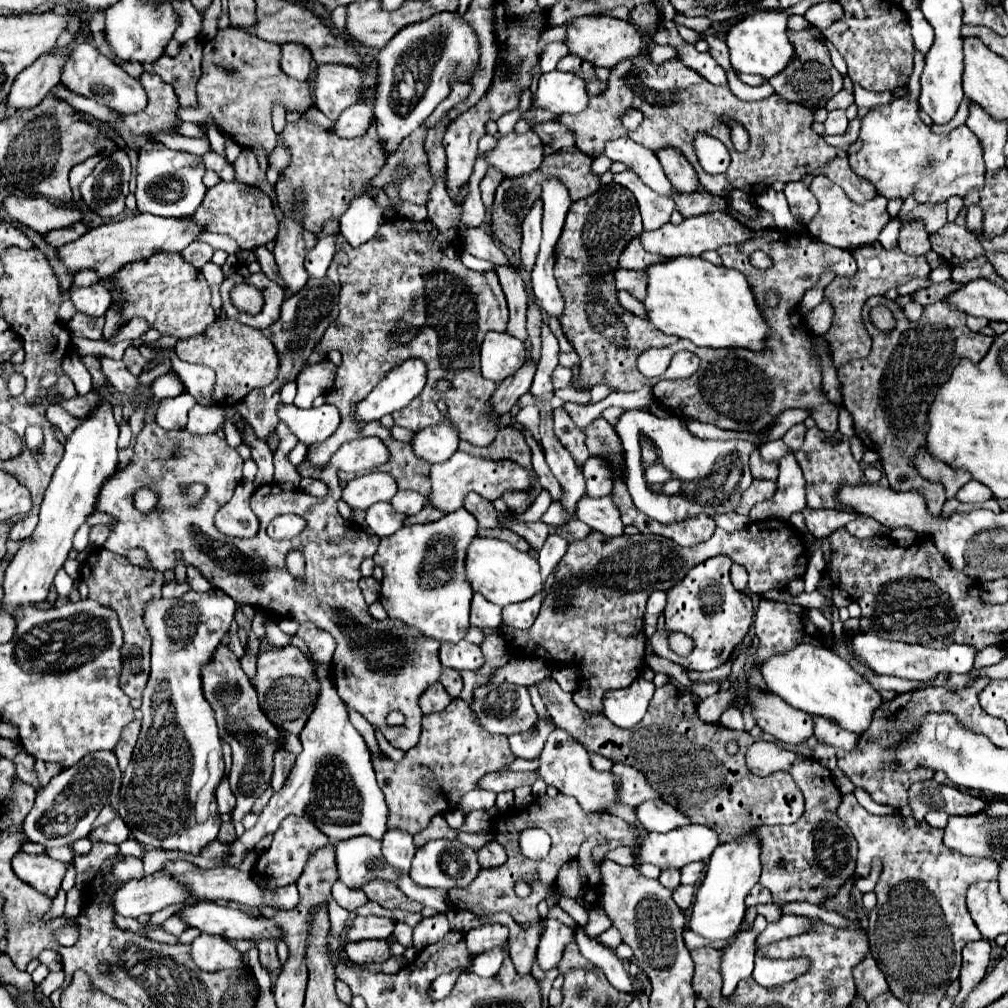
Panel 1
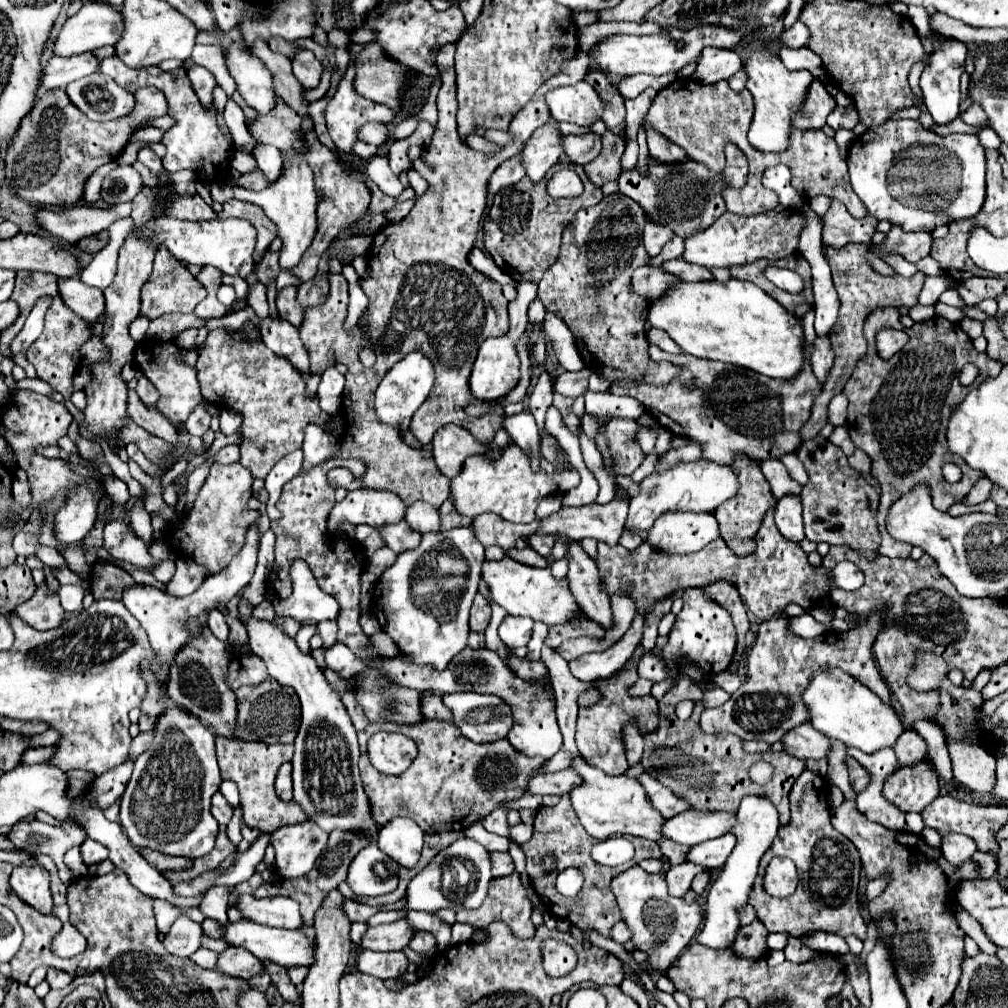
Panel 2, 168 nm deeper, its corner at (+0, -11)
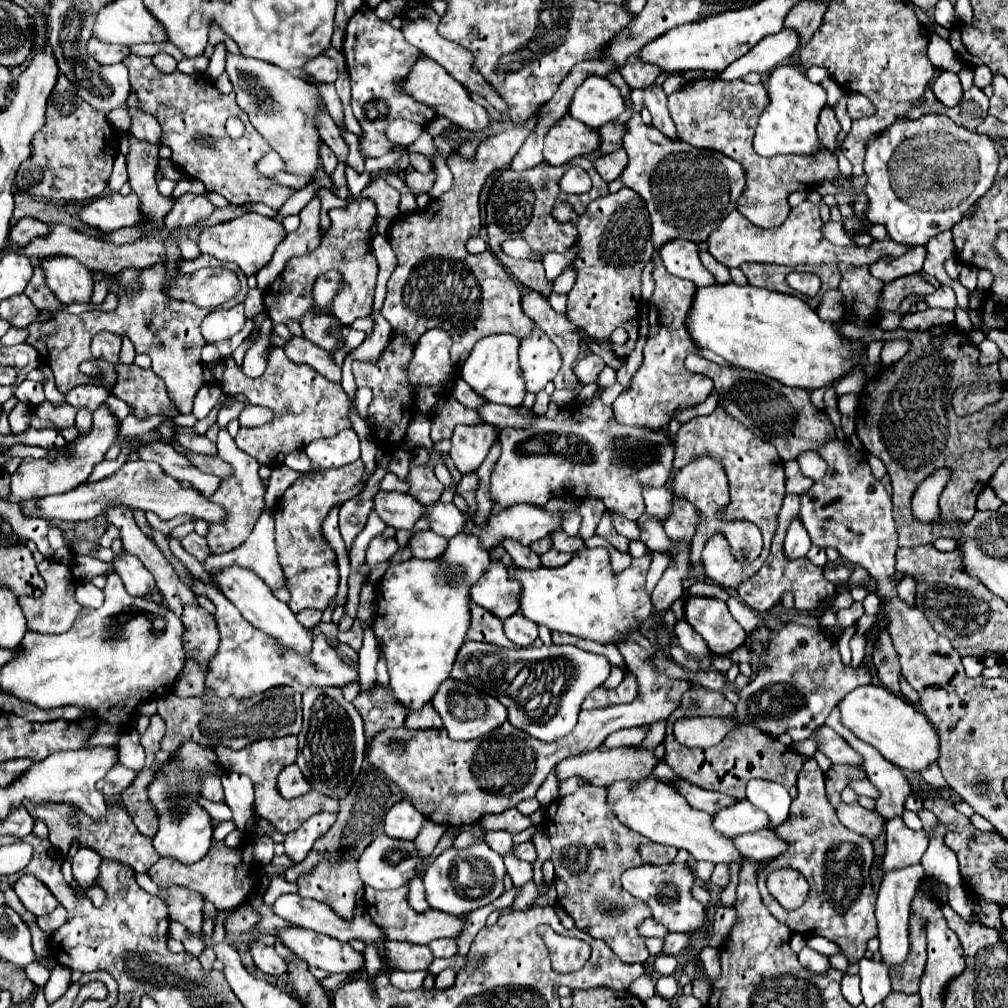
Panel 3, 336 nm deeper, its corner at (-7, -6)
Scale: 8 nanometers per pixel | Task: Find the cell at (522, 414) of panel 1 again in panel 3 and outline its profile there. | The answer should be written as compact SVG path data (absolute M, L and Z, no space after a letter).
M474 424L474 426L456 426L452 434L450 458L462 474L478 470L484 462L490 446L494 444L498 430L490 424Z

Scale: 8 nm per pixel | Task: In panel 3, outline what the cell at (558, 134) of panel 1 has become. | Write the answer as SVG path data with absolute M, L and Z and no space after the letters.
M608 122L600 132L600 154L610 154L622 148L622 136L626 134L626 124Z

